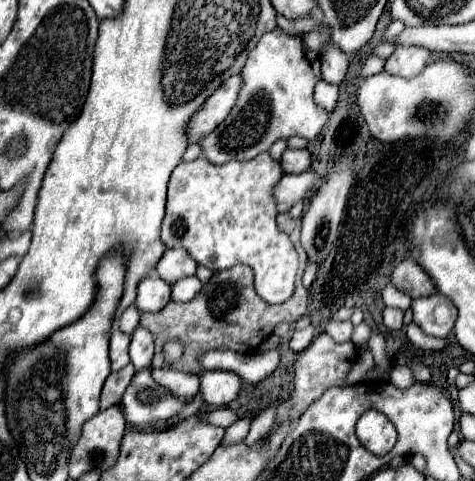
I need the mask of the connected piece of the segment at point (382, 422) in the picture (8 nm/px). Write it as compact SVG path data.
M370 411L364 413L356 425L358 439L362 445L374 453L374 455L384 455L388 453L394 443L396 443L396 429L394 425L380 413L380 411Z

